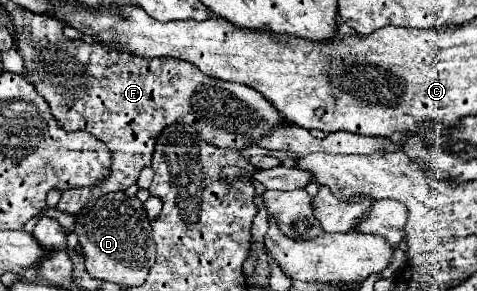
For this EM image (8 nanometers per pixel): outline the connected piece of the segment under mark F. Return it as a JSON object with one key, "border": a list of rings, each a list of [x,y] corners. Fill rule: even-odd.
{"border":[[[46,18],[44,26],[40,24],[16,24],[16,44],[18,52],[24,56],[26,62],[26,80],[34,84],[36,92],[48,102],[50,112],[54,114],[56,122],[66,130],[84,130],[96,136],[100,142],[104,142],[110,150],[112,156],[112,168],[106,180],[100,180],[94,186],[84,186],[84,188],[66,188],[62,192],[62,198],[58,202],[58,210],[76,214],[88,204],[90,200],[100,198],[102,194],[108,192],[118,192],[126,190],[130,184],[138,180],[138,174],[144,166],[150,166],[154,144],[158,134],[172,122],[182,120],[184,124],[192,124],[196,132],[202,134],[202,138],[210,144],[222,146],[222,148],[246,148],[252,144],[252,140],[258,140],[264,132],[268,132],[274,124],[284,120],[284,116],[254,88],[248,88],[244,84],[234,84],[234,82],[224,82],[210,78],[202,74],[194,64],[178,58],[140,58],[132,56],[128,52],[114,52],[106,46],[99,44],[87,44],[84,40],[70,40],[62,34],[64,24]]]}

